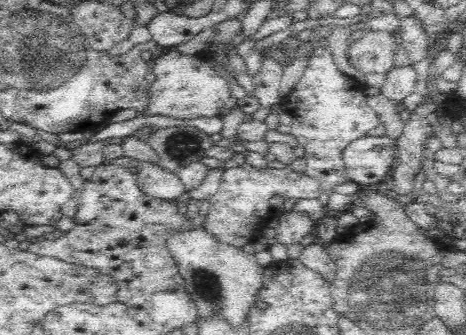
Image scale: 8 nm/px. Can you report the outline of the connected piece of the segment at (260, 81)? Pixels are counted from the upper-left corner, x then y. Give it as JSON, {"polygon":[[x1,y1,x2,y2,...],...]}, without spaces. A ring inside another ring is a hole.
{"polygon":[[272,59,263,60,263,66,260,73,252,78,254,84,254,96,258,97,262,108,274,107,282,104,278,99,278,90,280,90,280,81,283,76,283,69]]}

